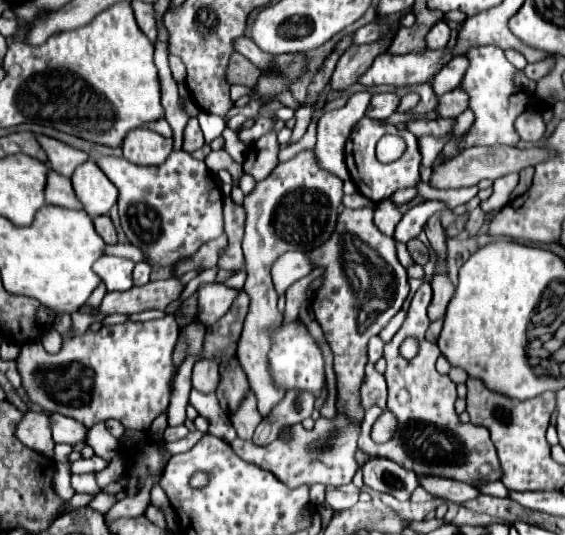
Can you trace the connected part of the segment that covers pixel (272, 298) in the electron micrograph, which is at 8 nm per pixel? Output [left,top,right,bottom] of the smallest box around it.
[238,150,342,416]

